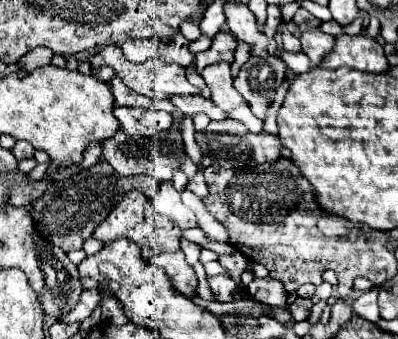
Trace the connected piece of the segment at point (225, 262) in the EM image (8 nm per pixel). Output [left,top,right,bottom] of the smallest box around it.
[219,254,247,282]

